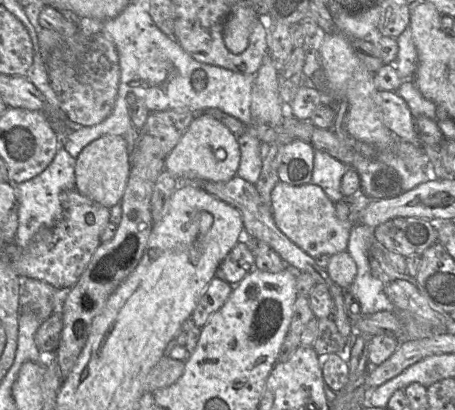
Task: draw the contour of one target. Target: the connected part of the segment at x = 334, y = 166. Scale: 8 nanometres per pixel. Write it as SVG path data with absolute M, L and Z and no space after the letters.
M315 150L314 152L314 166L311 178L311 183L320 186L328 198L334 202L349 203L353 207L363 207L366 203L371 201L366 198L361 192L357 196L345 196L340 191L340 182L342 176L346 173L349 167L337 160L330 154Z

